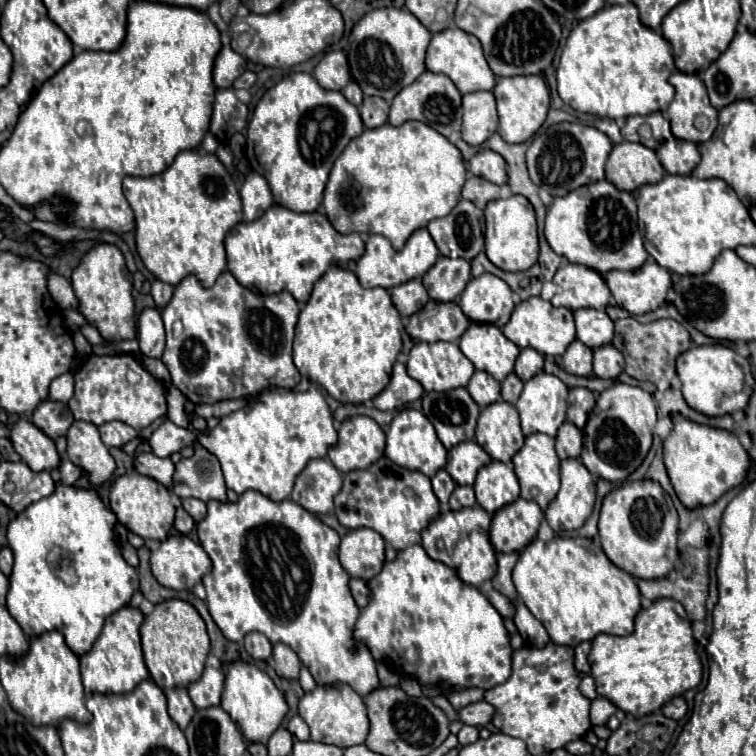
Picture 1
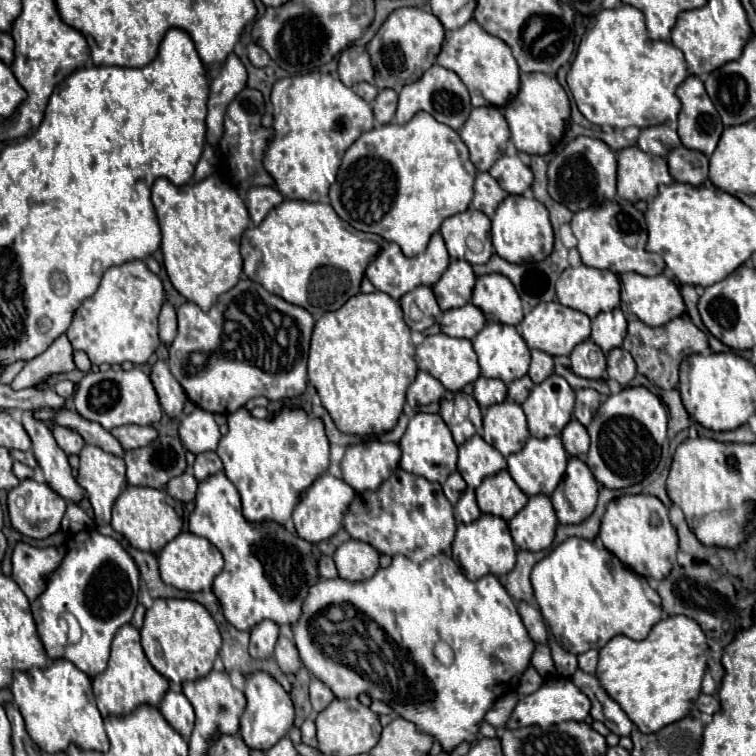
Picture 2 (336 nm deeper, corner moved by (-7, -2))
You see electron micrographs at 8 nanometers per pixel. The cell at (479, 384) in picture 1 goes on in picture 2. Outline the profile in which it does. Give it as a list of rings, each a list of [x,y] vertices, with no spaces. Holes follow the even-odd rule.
[[[479,376],[473,384],[473,396],[479,402],[479,406],[485,410],[491,404],[499,404],[507,400],[507,384],[497,378]]]

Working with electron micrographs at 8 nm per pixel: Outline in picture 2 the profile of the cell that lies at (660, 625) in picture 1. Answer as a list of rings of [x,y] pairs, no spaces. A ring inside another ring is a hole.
[[[669,616],[657,622],[645,640],[631,640],[627,636],[615,636],[599,650],[597,680],[605,692],[623,708],[623,712],[633,720],[633,724],[643,732],[651,734],[659,728],[681,720],[691,710],[693,702],[701,692],[701,680],[707,668],[707,638],[699,624],[687,616]]]

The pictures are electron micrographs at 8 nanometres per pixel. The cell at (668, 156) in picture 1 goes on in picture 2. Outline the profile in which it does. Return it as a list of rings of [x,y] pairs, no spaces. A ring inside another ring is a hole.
[[[679,146],[679,148],[675,148],[675,152],[669,152],[667,162],[669,162],[671,176],[677,182],[699,186],[707,180],[709,160],[703,152]]]

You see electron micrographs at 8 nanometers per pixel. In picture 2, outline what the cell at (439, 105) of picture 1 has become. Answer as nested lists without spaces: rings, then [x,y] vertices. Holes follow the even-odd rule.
[[[433,64],[415,84],[407,84],[403,86],[403,90],[399,92],[399,106],[397,106],[397,114],[395,114],[395,122],[397,124],[407,124],[417,112],[425,110],[429,112],[437,122],[451,126],[453,130],[459,130],[467,116],[471,114],[471,102],[469,102],[469,92],[465,88],[465,84],[461,82],[461,78],[453,72],[447,70],[439,64]]]

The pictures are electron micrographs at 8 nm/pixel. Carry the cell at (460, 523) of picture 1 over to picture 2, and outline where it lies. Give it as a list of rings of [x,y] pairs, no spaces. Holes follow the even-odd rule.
[[[481,514],[479,520],[471,524],[459,524],[455,540],[453,540],[453,560],[459,562],[463,574],[469,580],[477,580],[485,574],[503,576],[511,572],[511,568],[515,566],[515,544],[511,540],[507,522],[499,516]]]

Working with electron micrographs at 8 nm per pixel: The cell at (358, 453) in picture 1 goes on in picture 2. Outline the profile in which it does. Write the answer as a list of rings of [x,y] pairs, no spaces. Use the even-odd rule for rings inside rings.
[[[369,440],[365,444],[349,446],[341,460],[343,480],[355,490],[375,490],[399,466],[399,446],[393,442]]]

